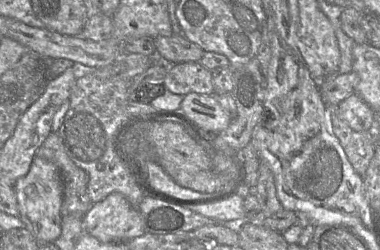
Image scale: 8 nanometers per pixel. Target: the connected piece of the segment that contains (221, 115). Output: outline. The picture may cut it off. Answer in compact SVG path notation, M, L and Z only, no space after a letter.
M188 93L183 97L179 112L191 126L215 138L231 123L230 116L213 95Z

